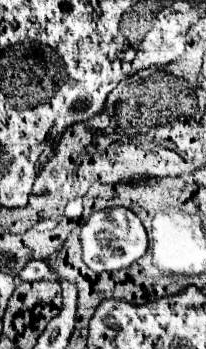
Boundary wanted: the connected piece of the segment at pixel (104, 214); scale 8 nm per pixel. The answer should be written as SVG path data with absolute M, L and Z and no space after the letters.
M104 208L94 212L84 224L80 232L82 256L90 270L96 272L112 272L128 268L134 260L144 256L148 248L146 234L140 234L140 218L128 208Z

